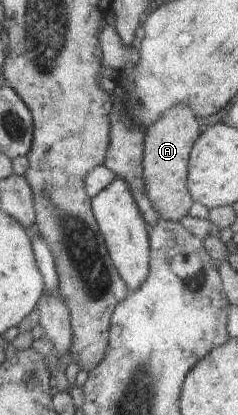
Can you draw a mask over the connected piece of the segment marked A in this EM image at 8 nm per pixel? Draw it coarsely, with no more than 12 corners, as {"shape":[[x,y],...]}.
{"shape":[[177,103],[146,129],[145,193],[179,222],[193,198],[188,161],[203,121]]}

